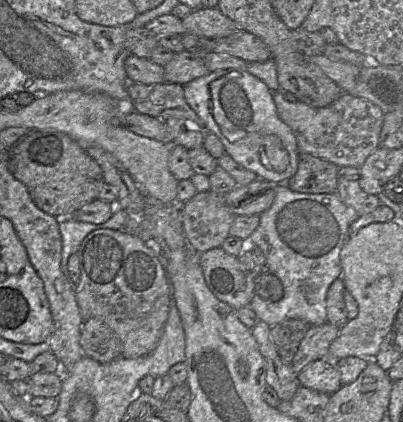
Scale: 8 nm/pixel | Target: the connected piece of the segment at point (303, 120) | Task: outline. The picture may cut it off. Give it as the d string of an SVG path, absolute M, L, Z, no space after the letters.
M280 91L273 92L272 98L279 118L293 131L300 152L329 161L339 168L353 166L360 169L379 147L385 113L369 100L342 93L330 105L315 108L301 101L288 102Z

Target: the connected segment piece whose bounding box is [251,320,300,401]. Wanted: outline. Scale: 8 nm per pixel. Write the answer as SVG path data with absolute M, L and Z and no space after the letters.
M259 320L251 331L266 364L266 383L272 387L281 401L293 398L300 386L298 374L291 365L284 363L270 336L271 327Z

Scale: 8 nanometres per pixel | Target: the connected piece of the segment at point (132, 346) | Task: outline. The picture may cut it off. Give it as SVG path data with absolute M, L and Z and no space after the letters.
M99 229L88 234L77 254L80 279L75 284L75 296L83 320L97 318L108 325L122 343L122 357L131 359L151 353L163 334L172 301L171 285L160 257L146 246L140 236L113 229Z

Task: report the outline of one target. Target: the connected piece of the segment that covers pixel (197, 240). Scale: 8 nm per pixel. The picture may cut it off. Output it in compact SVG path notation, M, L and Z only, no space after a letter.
M200 192L180 204L183 231L192 249L203 253L221 247L235 215L224 204L224 194Z

